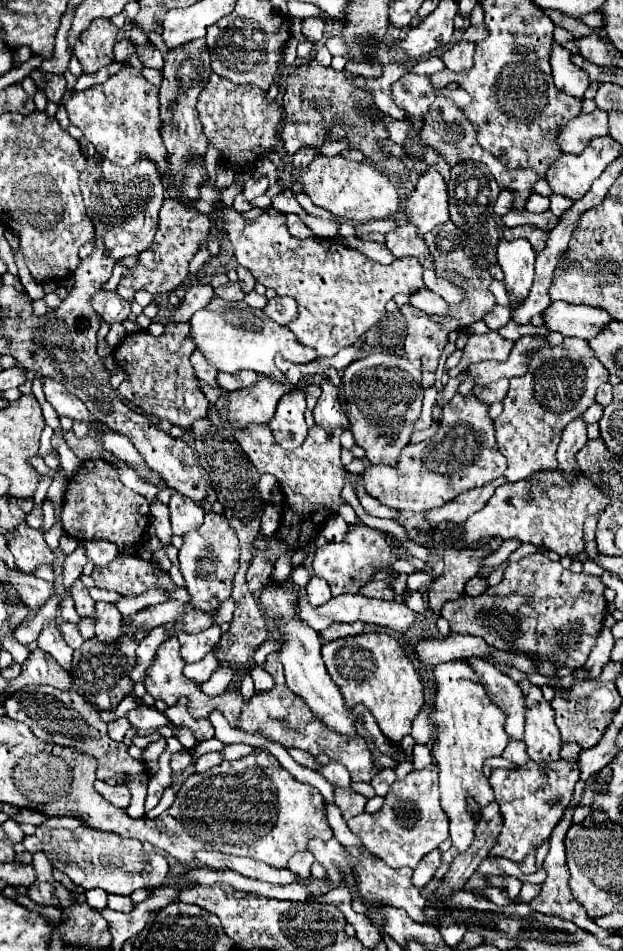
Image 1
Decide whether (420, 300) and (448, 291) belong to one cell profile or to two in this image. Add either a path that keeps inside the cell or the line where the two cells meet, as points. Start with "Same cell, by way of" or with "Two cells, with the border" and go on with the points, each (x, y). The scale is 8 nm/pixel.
Two cells, with the border (426, 288), (437, 293), (449, 305)

